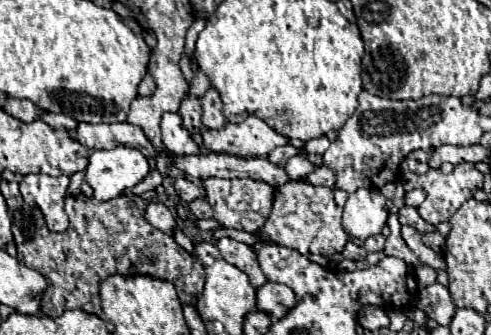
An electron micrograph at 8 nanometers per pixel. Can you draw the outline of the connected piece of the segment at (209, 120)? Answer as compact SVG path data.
M211 87L211 89L205 93L205 97L201 99L201 103L203 103L203 117L201 117L203 125L205 125L207 129L223 129L227 121L225 121L223 113L221 113L219 93Z

